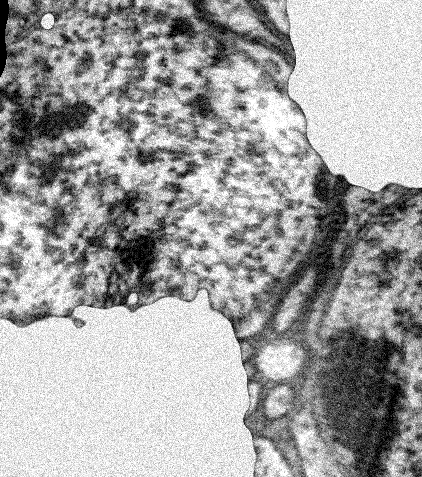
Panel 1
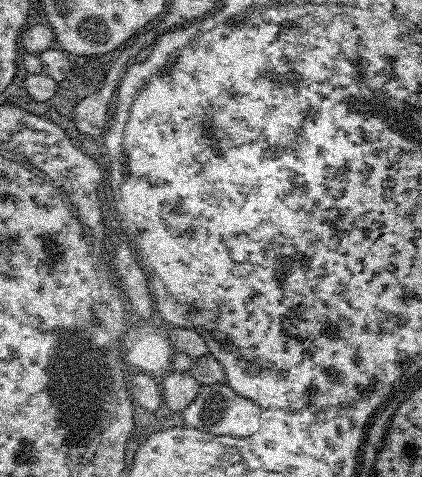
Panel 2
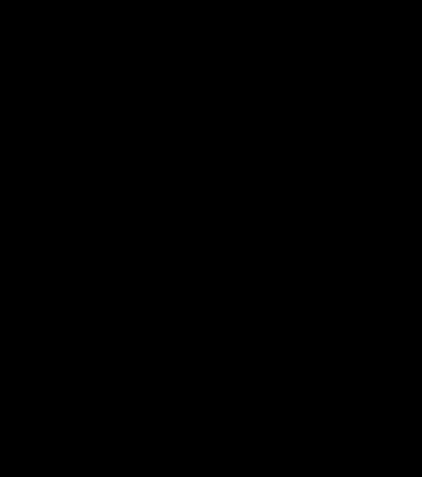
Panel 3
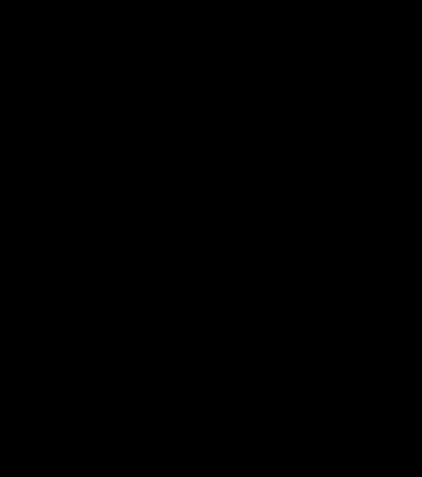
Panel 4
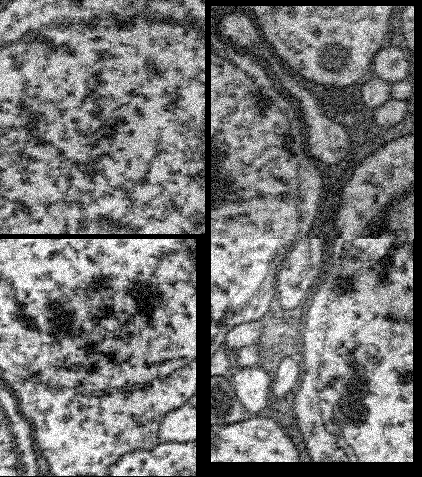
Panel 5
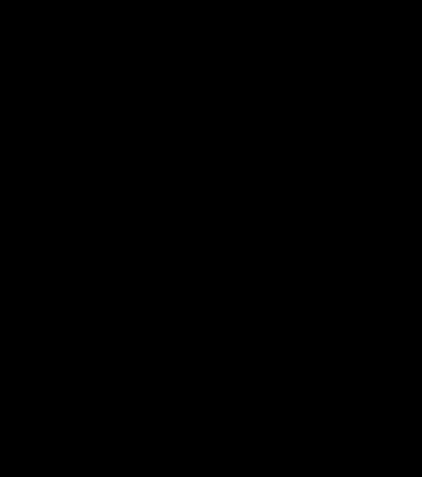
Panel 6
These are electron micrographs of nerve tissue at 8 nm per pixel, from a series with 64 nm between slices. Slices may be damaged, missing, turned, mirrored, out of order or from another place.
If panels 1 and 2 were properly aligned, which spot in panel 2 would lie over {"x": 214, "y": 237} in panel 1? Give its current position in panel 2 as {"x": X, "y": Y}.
{"x": 223, "y": 231}

